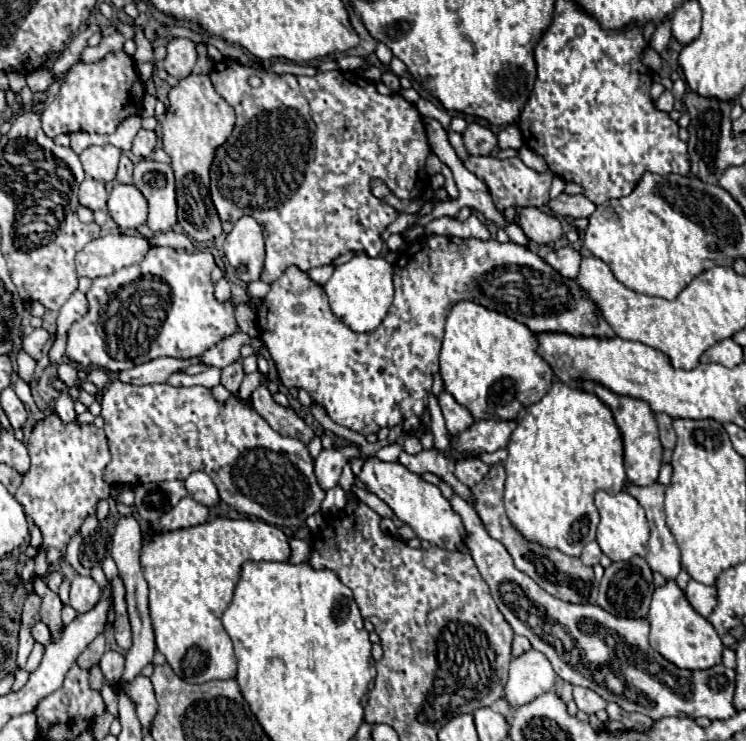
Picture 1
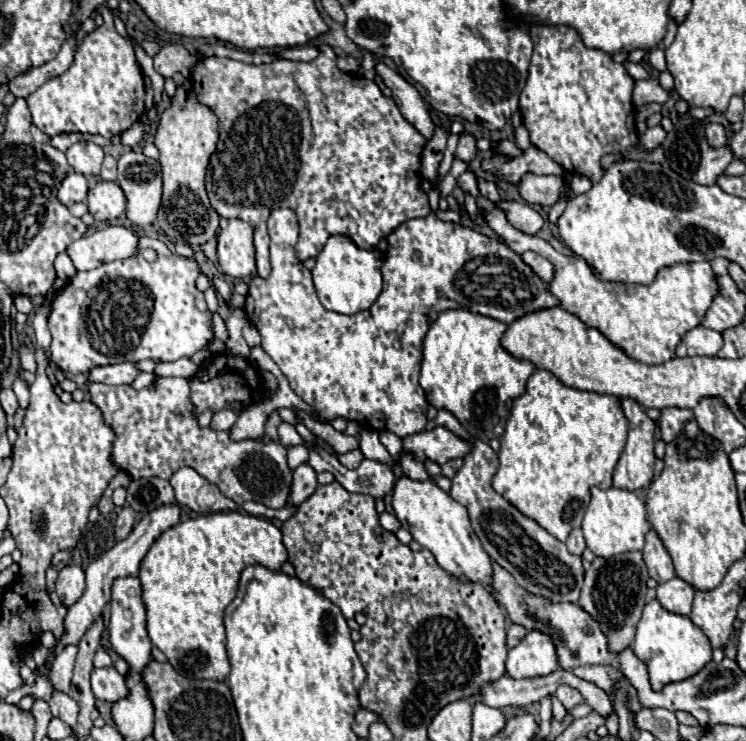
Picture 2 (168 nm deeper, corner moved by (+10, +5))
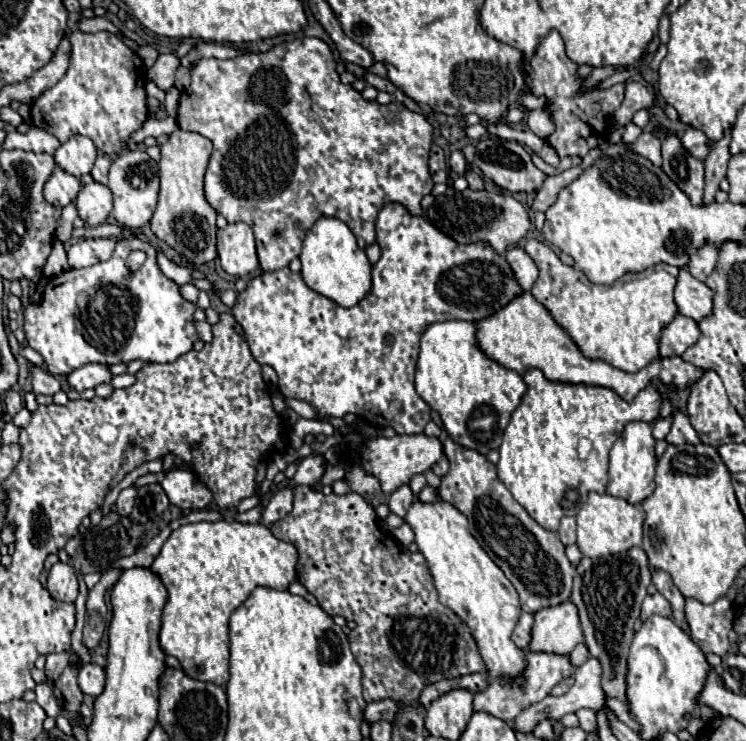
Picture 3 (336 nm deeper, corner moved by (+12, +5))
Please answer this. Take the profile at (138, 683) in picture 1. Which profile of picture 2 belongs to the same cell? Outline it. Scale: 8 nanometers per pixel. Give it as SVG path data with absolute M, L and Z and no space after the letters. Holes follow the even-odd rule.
M114 666L110 668L96 668L92 672L92 690L96 698L106 702L118 702L130 694L126 678L118 674Z

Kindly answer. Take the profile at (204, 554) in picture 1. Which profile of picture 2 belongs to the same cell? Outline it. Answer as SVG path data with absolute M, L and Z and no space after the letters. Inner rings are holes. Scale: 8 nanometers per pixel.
M216 512L188 518L166 532L162 532L144 560L140 562L142 600L146 606L146 628L152 644L160 648L174 670L186 678L210 678L226 680L230 674L230 662L226 656L226 638L222 614L232 602L238 590L238 576L248 564L262 564L270 570L280 570L286 562L286 548L282 544L282 532L262 516L250 516L240 512Z

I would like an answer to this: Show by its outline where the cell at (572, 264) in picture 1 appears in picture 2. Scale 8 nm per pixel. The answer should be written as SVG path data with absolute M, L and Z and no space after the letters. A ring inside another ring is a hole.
M524 252L522 254L522 260L544 280L544 282L550 282L554 278L554 266L540 254L536 252Z

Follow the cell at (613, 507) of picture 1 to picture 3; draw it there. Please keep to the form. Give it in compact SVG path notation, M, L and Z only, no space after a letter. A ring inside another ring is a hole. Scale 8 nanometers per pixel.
M592 492L586 500L586 504L580 508L578 516L578 548L584 556L588 558L604 558L610 554L626 552L632 546L642 544L642 522L644 522L644 512L622 500L614 498L610 494L596 494Z

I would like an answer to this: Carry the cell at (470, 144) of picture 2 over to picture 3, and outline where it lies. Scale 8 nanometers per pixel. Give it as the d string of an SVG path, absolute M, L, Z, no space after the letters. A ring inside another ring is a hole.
M454 150L454 152L450 154L448 164L450 164L450 170L452 170L454 174L458 174L458 176L462 176L462 174L466 172L466 160L464 160L464 154L462 154L460 150Z

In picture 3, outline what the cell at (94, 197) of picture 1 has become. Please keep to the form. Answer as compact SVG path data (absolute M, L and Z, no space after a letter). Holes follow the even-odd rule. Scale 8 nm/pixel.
M54 168L52 176L48 178L48 182L44 184L44 198L48 204L62 208L70 202L76 200L78 192L80 192L80 180L60 168Z

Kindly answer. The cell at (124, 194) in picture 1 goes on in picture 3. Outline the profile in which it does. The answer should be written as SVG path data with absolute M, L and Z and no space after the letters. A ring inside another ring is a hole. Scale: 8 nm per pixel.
M90 182L84 184L76 196L78 216L84 220L86 226L98 226L106 222L112 212L112 192L108 186Z

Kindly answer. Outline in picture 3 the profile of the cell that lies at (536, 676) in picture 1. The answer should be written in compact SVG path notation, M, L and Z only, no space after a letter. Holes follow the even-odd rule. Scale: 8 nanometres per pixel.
M566 600L556 608L542 608L534 616L532 642L528 650L570 654L584 640L576 606Z

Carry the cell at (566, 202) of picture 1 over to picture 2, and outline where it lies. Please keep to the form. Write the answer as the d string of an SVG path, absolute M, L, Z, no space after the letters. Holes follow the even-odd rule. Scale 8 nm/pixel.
M526 174L522 182L518 184L518 190L522 198L528 204L540 204L540 206L552 206L560 198L566 198L562 178L558 176L534 176Z

